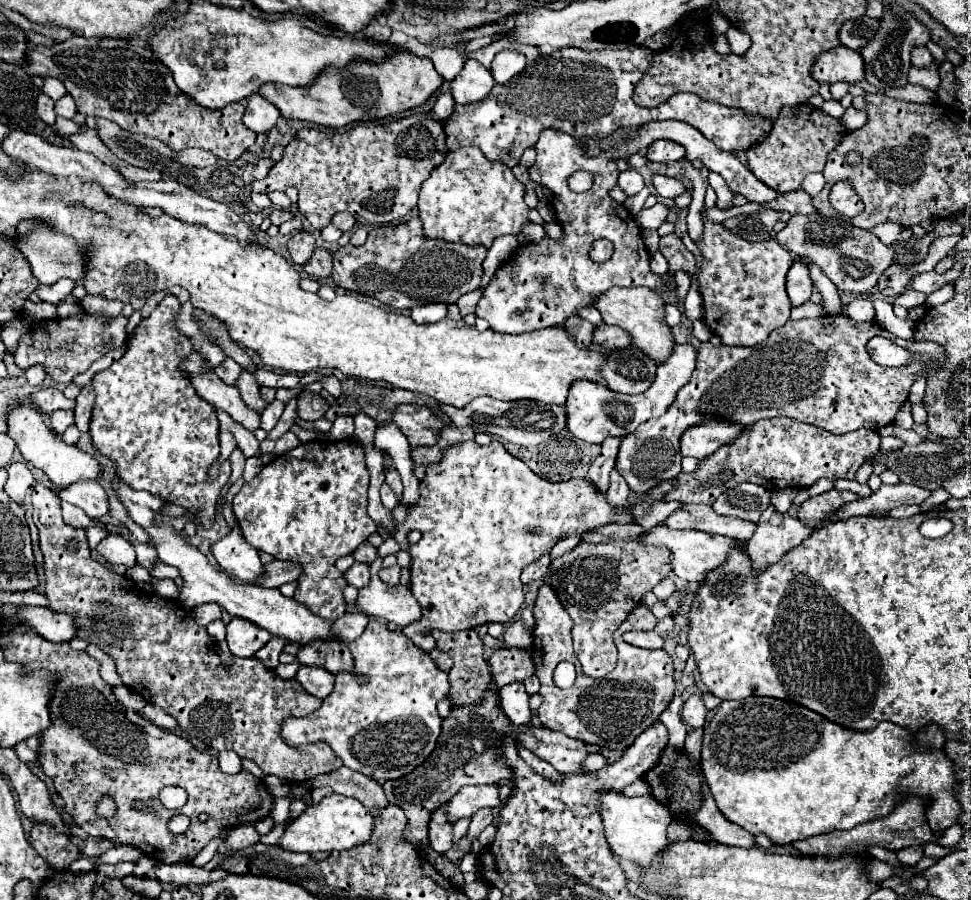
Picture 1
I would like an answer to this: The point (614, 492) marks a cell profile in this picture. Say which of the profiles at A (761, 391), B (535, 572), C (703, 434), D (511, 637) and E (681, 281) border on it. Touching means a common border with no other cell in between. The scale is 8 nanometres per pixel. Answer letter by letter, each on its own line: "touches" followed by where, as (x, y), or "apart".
A: touches (624, 480)
B: apart
C: apart
D: apart
E: apart

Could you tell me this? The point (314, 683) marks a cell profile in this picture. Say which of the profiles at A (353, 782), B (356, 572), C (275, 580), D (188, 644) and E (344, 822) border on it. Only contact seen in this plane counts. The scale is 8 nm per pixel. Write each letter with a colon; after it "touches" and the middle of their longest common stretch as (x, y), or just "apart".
A: apart
B: apart
C: apart
D: touches (307, 691)
E: apart

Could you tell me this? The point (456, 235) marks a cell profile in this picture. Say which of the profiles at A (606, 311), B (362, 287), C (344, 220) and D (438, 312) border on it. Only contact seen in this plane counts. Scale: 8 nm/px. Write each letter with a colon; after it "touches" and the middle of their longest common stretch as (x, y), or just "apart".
A: apart
B: touches (448, 240)
C: apart
D: apart

